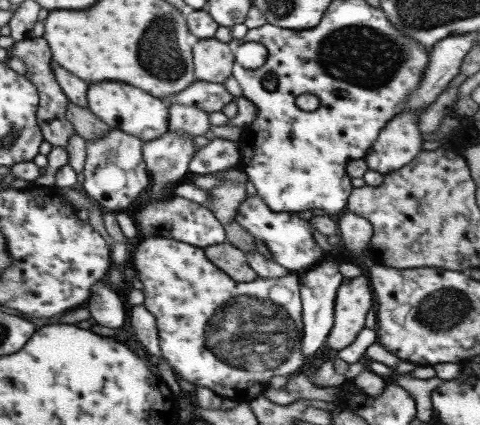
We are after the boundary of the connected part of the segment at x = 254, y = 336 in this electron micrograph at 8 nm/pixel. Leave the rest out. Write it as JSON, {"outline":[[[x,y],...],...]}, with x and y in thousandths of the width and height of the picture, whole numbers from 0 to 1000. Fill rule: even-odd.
{"outline":[[[350,560],[288,562],[273,574],[271,607],[283,656],[298,668],[294,685],[302,701],[296,718],[323,746],[338,842],[356,856],[373,889],[398,904],[415,904],[481,941],[481,908],[490,908],[498,922],[519,922],[519,932],[540,932],[556,913],[565,887],[617,880],[635,852],[635,838],[625,826],[629,729],[623,645],[602,640],[581,654],[485,664],[456,628],[431,612],[423,586]]]}

